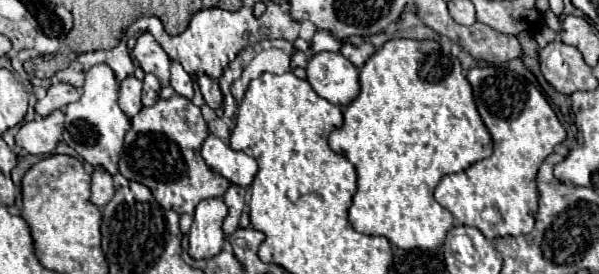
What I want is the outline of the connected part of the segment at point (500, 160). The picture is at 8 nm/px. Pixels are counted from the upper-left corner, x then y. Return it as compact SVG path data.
M487 65L471 69L467 81L473 87L477 111L493 139L493 155L463 173L445 175L435 189L435 199L453 213L457 223L477 227L487 239L527 235L533 229L539 201L537 171L555 145L565 141L567 133L543 93L519 73Z

